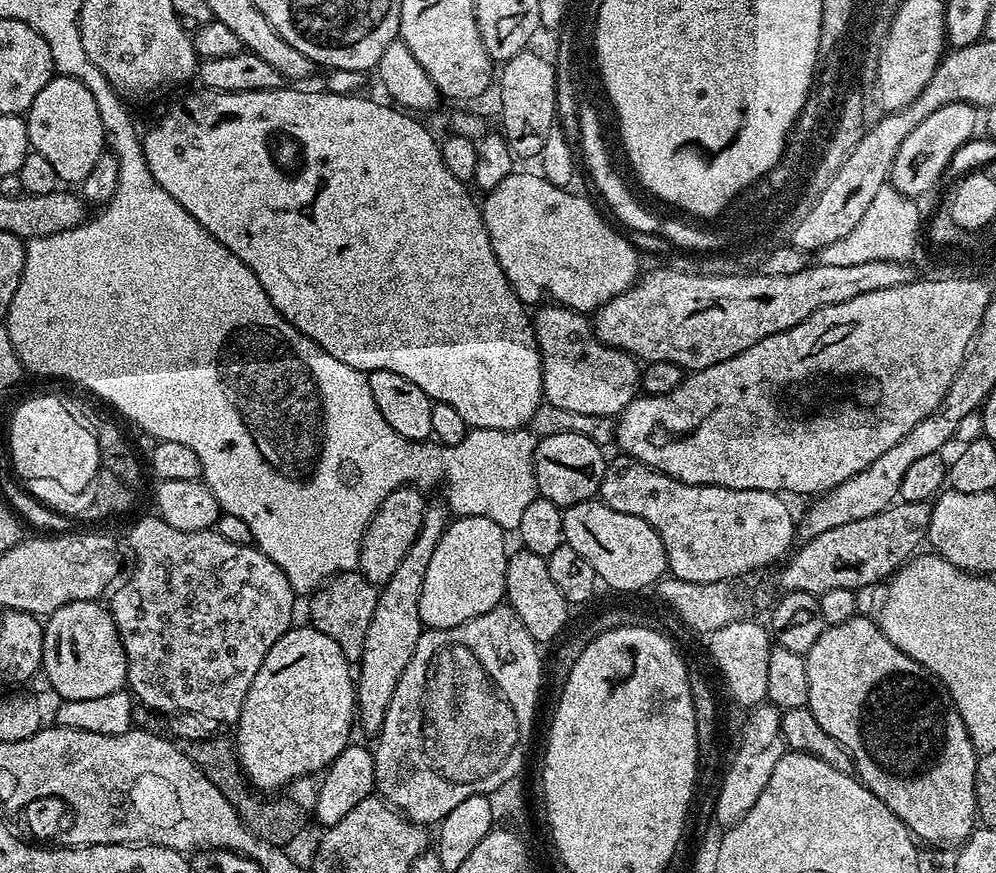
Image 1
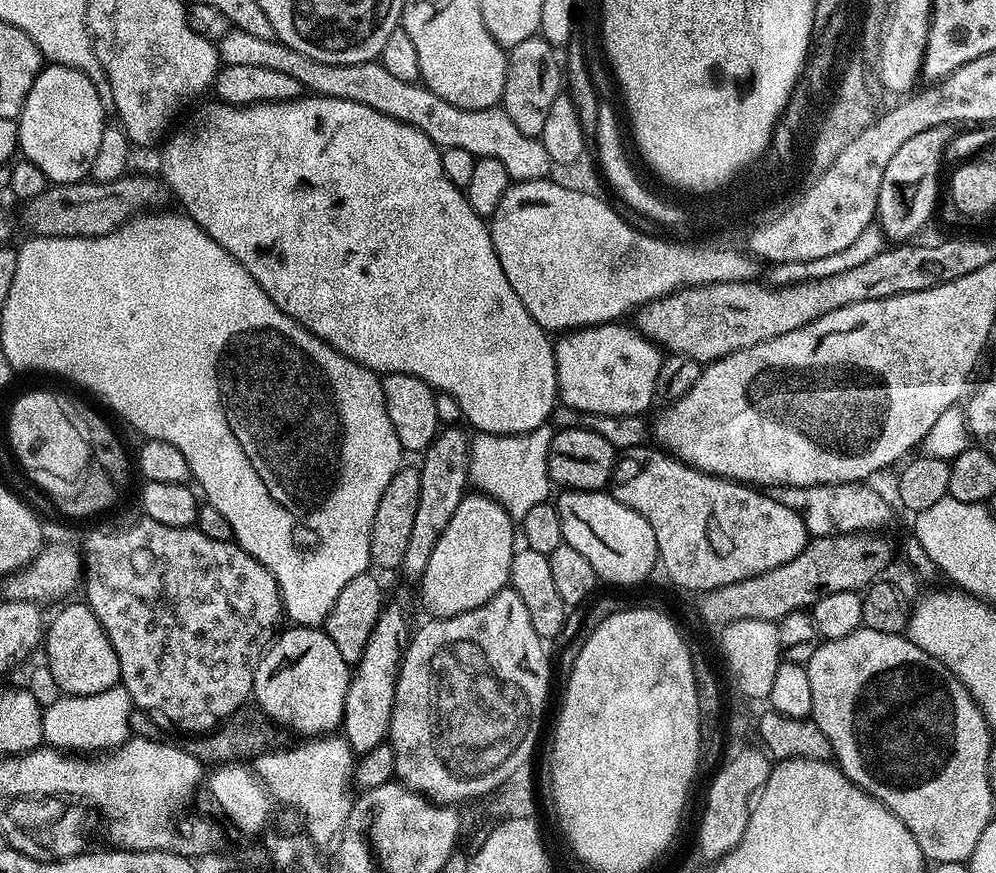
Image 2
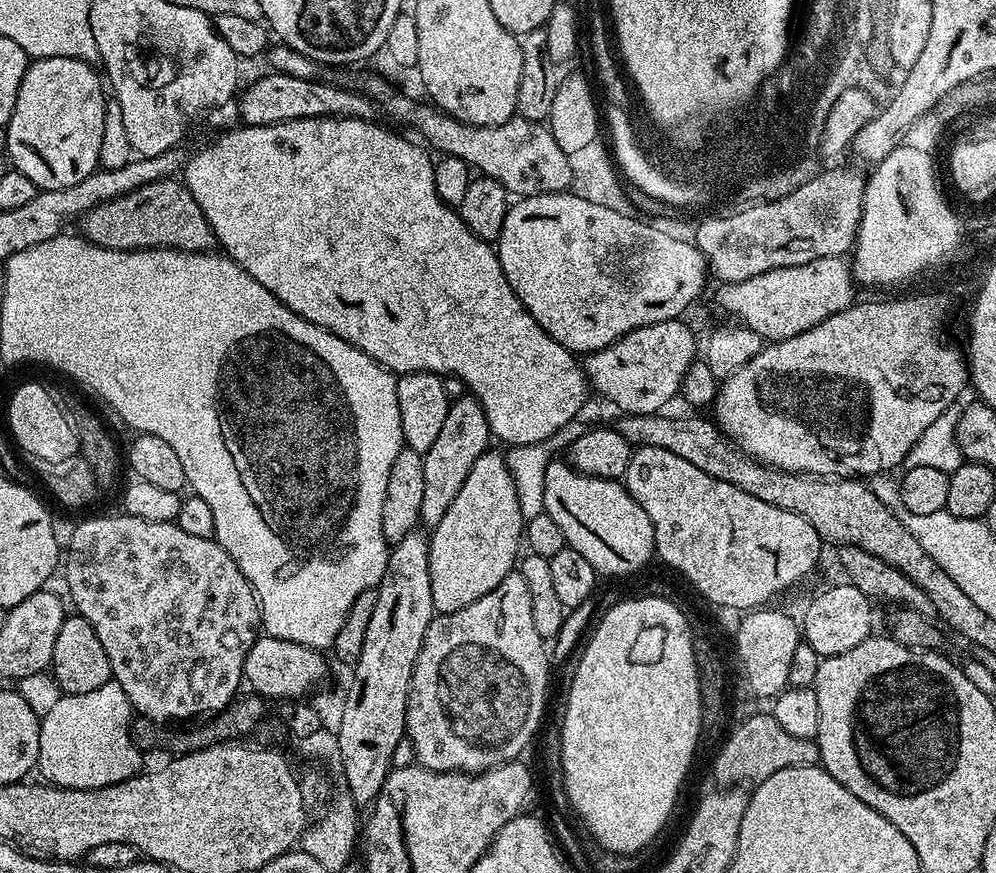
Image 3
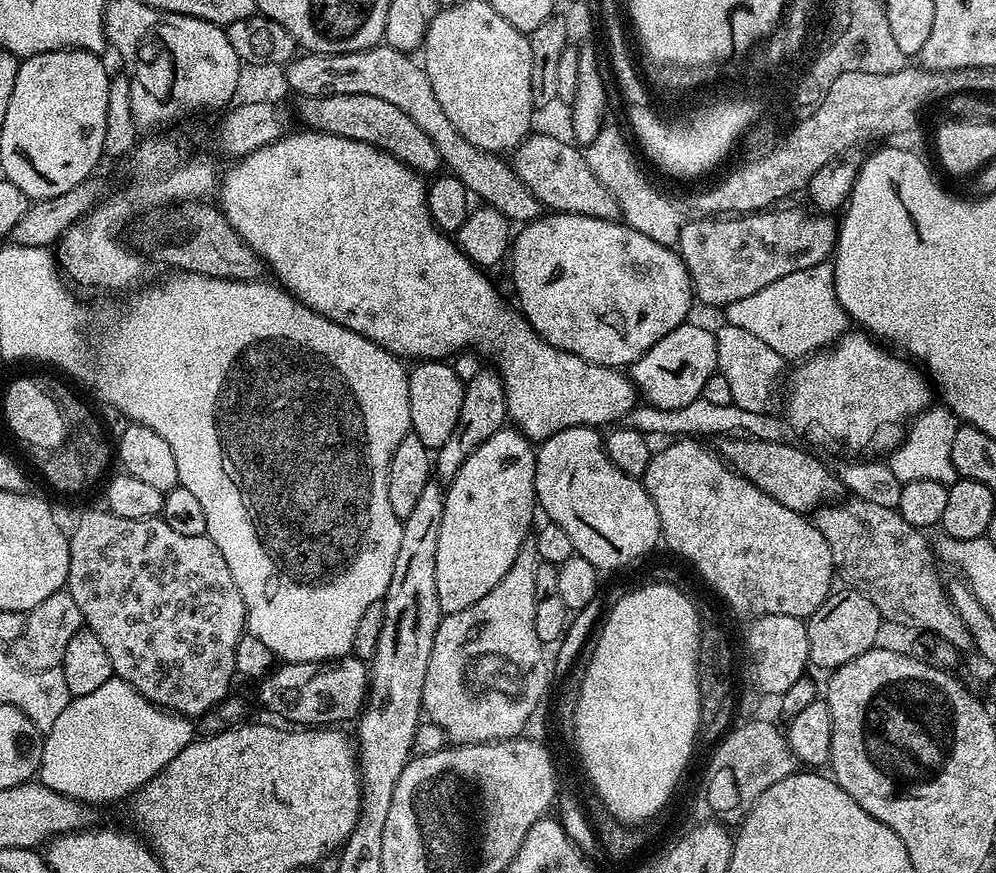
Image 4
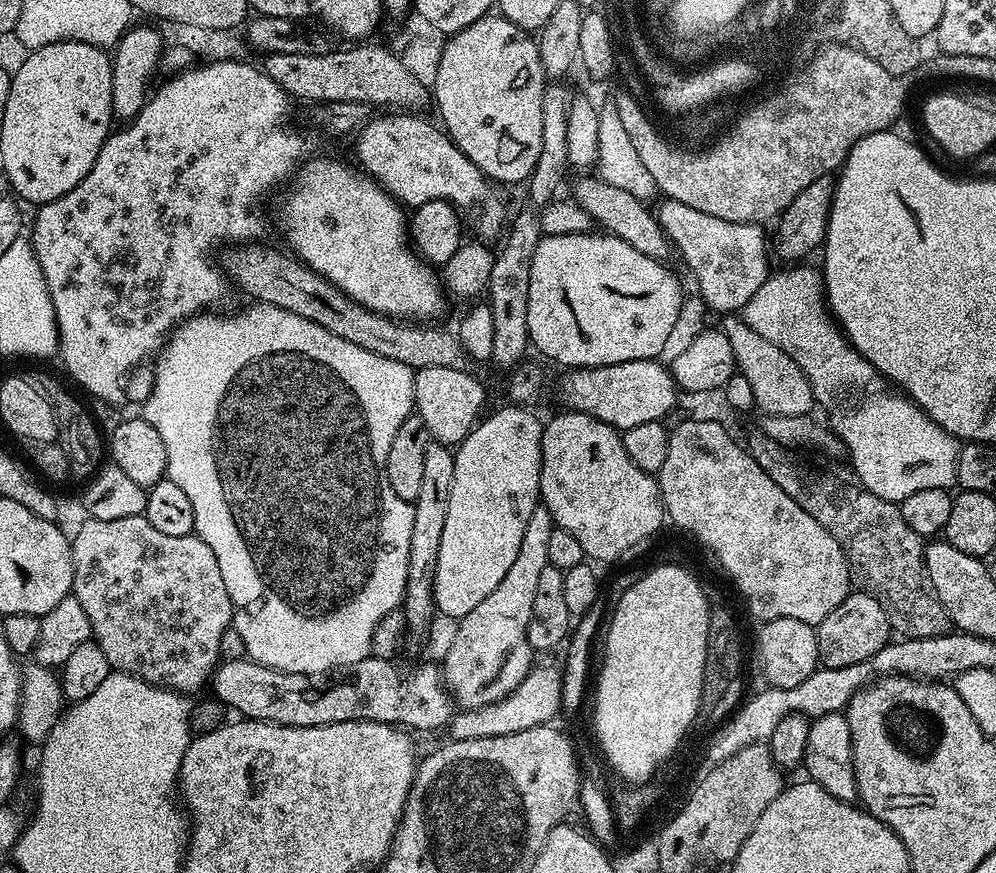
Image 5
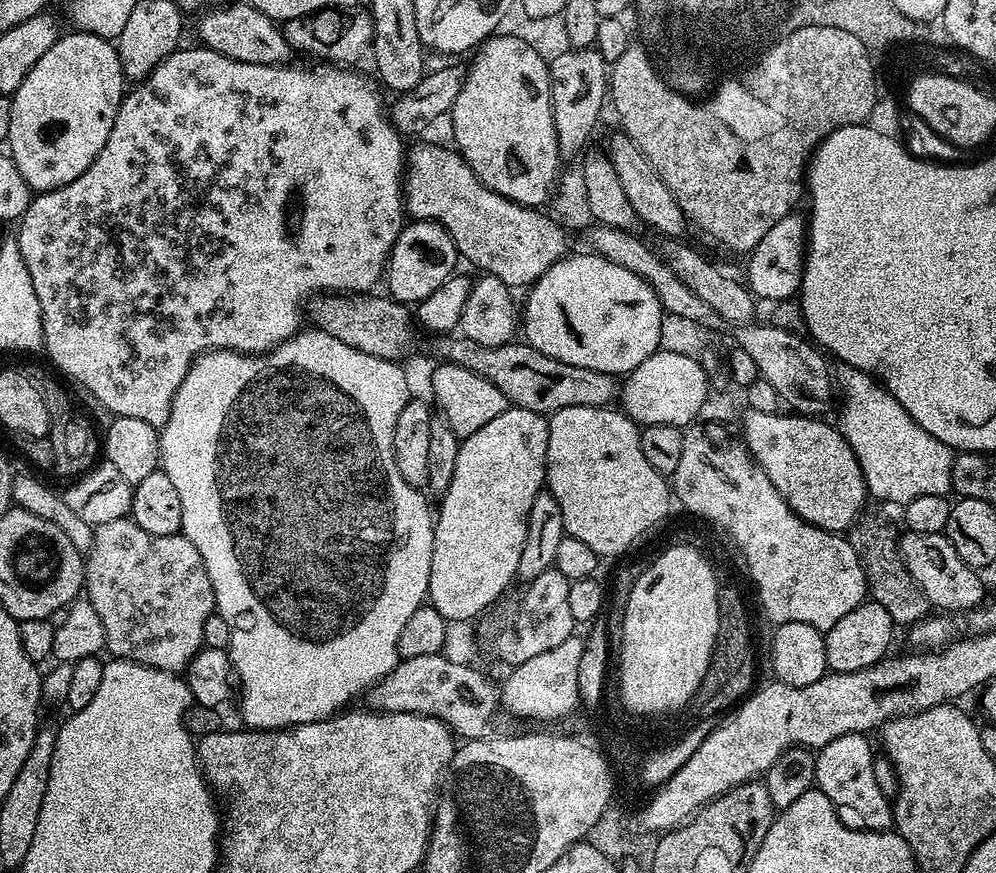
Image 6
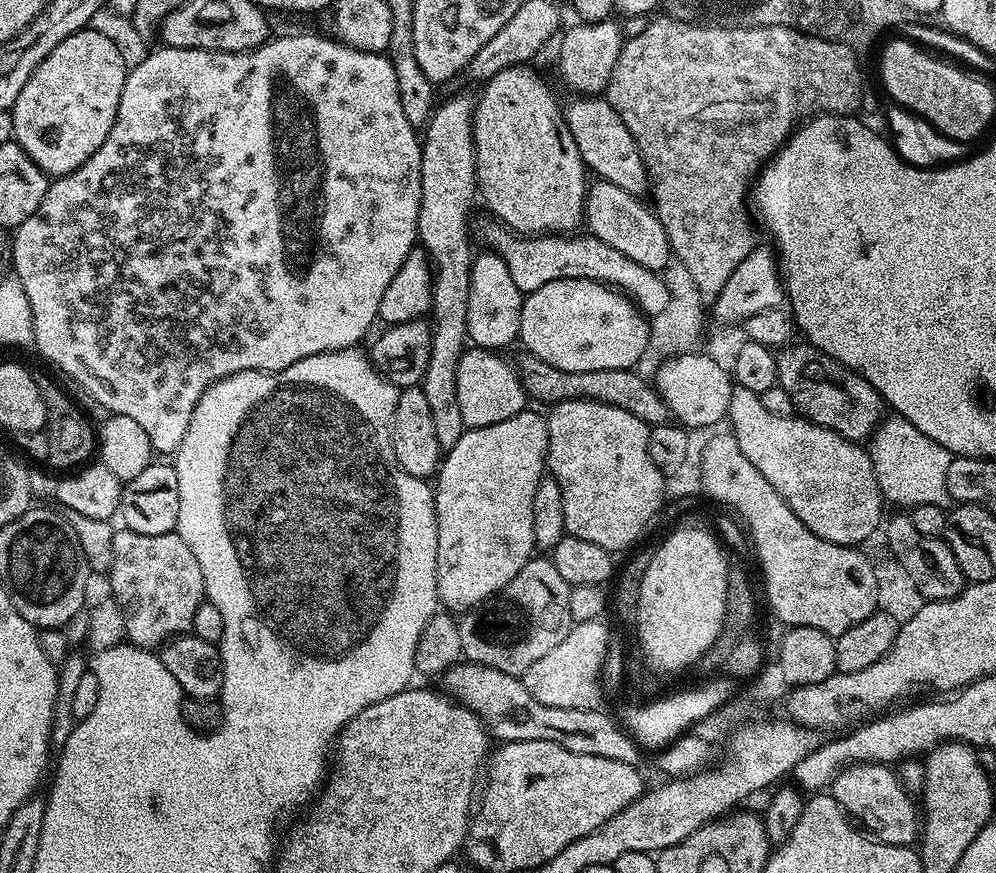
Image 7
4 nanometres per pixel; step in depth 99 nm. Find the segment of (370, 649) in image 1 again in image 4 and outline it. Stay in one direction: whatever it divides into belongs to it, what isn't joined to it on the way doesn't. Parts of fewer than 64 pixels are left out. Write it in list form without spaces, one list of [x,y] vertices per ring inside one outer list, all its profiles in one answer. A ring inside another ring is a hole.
[[[499,371],[480,372],[472,381],[469,379],[464,385],[462,414],[458,414],[458,422],[454,422],[454,431],[450,433],[450,438],[446,438],[441,448],[435,449],[435,475],[437,477],[440,475],[439,479],[444,482],[453,480],[462,462],[466,462],[466,458],[470,458],[472,451],[482,442],[486,442],[486,438],[494,435],[499,428],[505,427],[508,419],[508,403]]]

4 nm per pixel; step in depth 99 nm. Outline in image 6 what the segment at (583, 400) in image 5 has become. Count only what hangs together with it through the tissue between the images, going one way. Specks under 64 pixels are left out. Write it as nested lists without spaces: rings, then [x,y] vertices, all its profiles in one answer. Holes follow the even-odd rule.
[[[658,350],[623,377],[618,388],[618,404],[624,415],[636,421],[637,425],[665,424],[683,429],[701,415],[709,399],[708,376],[701,361],[694,356]]]

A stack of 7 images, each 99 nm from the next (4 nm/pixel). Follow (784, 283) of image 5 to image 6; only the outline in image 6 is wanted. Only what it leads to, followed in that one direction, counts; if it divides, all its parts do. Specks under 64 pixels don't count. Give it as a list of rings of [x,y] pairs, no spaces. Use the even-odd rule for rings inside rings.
[[[840,366],[835,369],[834,380],[838,385],[838,392],[844,395],[844,405],[840,408],[840,422],[838,421],[838,429],[844,436],[846,442],[852,447],[854,457],[858,460],[858,466],[865,478],[865,486],[867,495],[874,501],[885,500],[888,504],[897,504],[903,506],[911,502],[914,498],[922,498],[922,494],[938,494],[939,496],[948,496],[952,492],[952,457],[954,450],[950,446],[946,446],[942,442],[938,442],[938,438],[934,438],[934,434],[926,434],[926,430],[922,430],[922,426],[918,426],[918,422],[914,422],[914,418],[910,418],[910,414],[906,414],[906,410],[902,406],[902,402],[898,402],[898,398],[894,398],[894,394],[886,391],[880,381],[875,380],[873,376],[867,376],[862,370],[857,368],[849,368]]]

